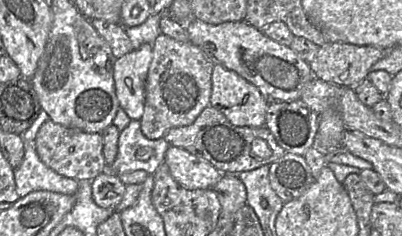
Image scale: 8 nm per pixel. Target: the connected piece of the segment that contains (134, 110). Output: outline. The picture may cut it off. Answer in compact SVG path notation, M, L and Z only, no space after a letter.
M144 43L114 61L115 94L120 109L132 120L139 120L144 111L145 80L151 60L151 44Z

